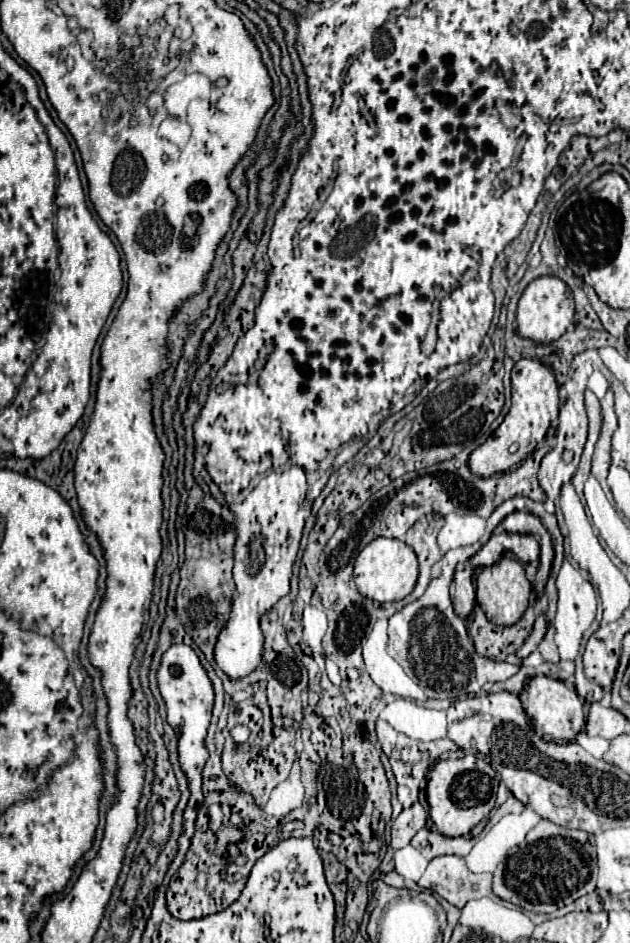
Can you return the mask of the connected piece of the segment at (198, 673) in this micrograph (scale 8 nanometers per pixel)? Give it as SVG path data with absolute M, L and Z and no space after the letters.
M174 644L170 646L162 660L160 660L160 666L158 666L158 688L160 688L160 694L166 702L166 712L168 712L168 724L176 730L176 736L178 736L178 760L180 760L180 768L182 772L186 774L188 778L188 788L190 788L190 800L188 800L188 806L184 810L184 832L182 836L178 838L178 854L176 858L172 860L163 882L156 892L154 898L155 904L166 903L166 891L168 889L169 882L174 873L179 869L182 860L184 860L184 854L190 846L190 838L194 834L194 820L196 820L196 810L198 810L198 804L202 802L202 790L200 790L200 784L202 784L202 766L208 758L208 750L204 746L204 738L206 738L206 730L208 730L208 724L210 724L210 716L212 716L212 706L214 706L214 690L212 690L212 682L210 678L206 676L206 670L202 668L200 660L198 660L198 654L186 646L186 644Z

